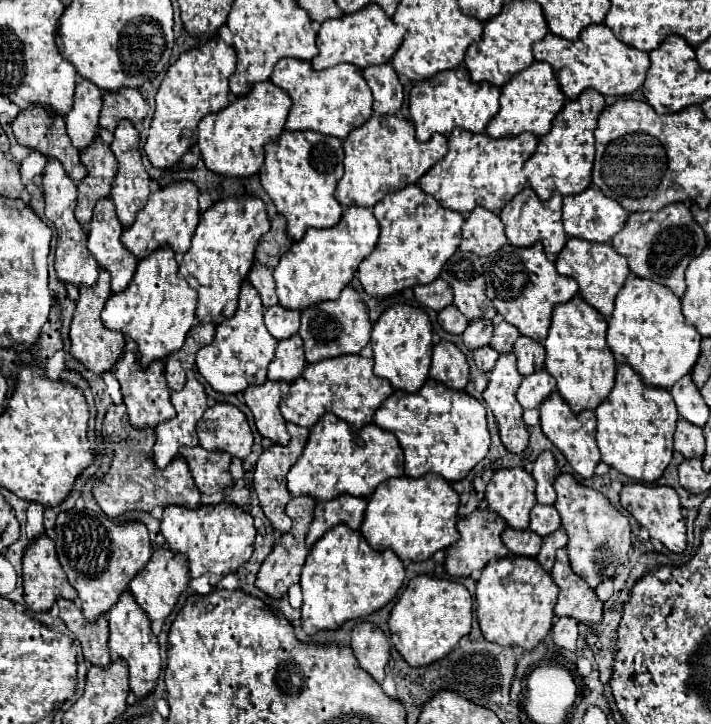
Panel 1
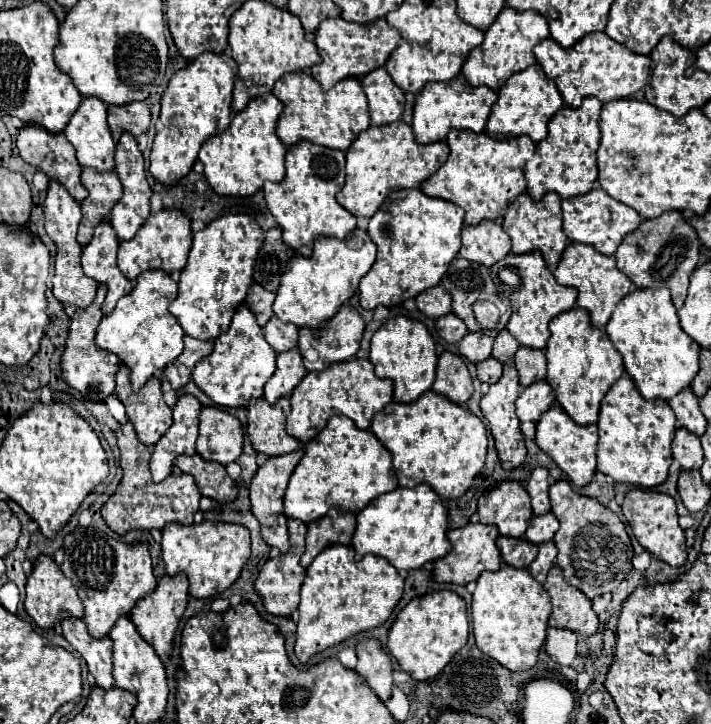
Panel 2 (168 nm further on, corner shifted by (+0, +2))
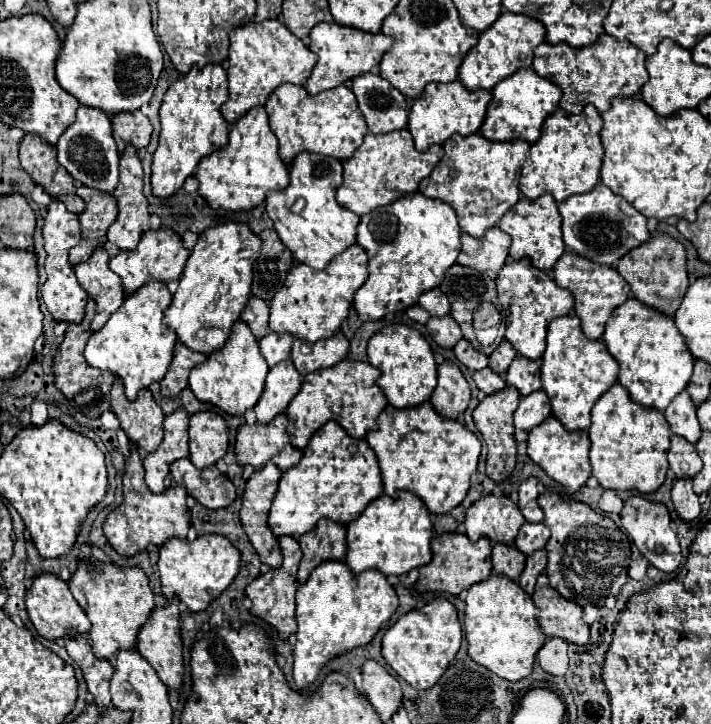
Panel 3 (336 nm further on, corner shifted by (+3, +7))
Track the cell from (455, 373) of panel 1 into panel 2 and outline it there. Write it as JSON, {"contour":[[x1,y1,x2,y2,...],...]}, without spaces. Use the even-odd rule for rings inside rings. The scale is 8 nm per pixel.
{"contour":[[448,351,438,357,438,373,436,373,432,391,456,405,464,405,470,399,474,389,462,357]]}

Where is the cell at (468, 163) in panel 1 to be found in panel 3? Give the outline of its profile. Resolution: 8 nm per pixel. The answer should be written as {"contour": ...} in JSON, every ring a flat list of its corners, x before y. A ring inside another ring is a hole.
{"contour":[[479,134,451,136,443,144,445,156,435,166,427,180,421,180,419,192,451,204,457,212,457,220,463,232,479,238,487,228,495,226,501,216,519,200,521,166,527,158,529,144,525,140,511,140,507,144,495,144]]}

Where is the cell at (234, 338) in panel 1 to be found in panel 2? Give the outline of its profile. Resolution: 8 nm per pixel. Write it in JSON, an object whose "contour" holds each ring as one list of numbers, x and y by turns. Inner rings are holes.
{"contour":[[242,303,232,317,230,329,214,341,214,351,194,367,192,379,218,407,248,407,250,399,264,393,264,383,276,371,276,353,264,339,262,329,254,321,250,309]]}

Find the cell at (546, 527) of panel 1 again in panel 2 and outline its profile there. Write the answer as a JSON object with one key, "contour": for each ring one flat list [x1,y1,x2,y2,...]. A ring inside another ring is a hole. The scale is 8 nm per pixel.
{"contour":[[546,513,542,517,532,517,530,519,530,525,528,525,524,537,526,537,526,541,530,541,534,545,540,545,540,543,552,541,556,531,558,531,558,521,554,519,552,513]]}

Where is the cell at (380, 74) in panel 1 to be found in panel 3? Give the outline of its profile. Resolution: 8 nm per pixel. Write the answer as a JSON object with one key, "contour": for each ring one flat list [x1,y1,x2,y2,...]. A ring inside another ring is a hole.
{"contour":[[367,72,351,80,359,110,371,132,387,134,407,126,407,100,379,74]]}

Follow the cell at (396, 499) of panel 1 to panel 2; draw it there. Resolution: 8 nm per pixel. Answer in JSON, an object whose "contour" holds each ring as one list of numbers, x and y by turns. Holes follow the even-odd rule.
{"contour":[[418,485,412,489,394,489,392,493,380,495,368,507,356,515,356,531,352,537,352,547,356,557,368,553,384,557,398,571,420,569,428,561,436,561,450,551,448,531,448,513,442,505,442,499,428,487]]}

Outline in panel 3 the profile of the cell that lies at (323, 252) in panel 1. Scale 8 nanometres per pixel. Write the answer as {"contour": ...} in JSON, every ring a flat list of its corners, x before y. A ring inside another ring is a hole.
{"contour":[[353,244,345,252,337,254,327,268,315,272,305,264,295,264,287,274,283,288,271,300,269,328,275,332,289,332,295,338,303,338,311,344,333,336,349,314,353,294,369,278,367,252,359,244]]}

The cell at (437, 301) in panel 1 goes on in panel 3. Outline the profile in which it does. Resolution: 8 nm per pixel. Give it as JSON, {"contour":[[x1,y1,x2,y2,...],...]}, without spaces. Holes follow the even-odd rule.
{"contour":[[439,288,423,292,423,296,419,296,417,304,423,310,427,310,431,316,447,316,449,314,449,300]]}

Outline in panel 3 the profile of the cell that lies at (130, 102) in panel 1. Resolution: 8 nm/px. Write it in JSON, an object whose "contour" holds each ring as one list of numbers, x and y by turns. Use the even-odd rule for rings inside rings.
{"contour":[[141,110,135,112,119,112,119,116,111,118,113,124,113,136,121,138,127,144,133,144,135,148,143,148,149,144,153,126]]}

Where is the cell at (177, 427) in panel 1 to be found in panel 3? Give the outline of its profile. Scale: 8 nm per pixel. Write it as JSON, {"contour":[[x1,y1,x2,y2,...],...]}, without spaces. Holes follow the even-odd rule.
{"contour":[[177,408,173,414,165,416,163,430,163,442,143,460,143,464,147,464,145,482,151,492,163,492,169,466,175,460,189,456,189,412,185,408]]}

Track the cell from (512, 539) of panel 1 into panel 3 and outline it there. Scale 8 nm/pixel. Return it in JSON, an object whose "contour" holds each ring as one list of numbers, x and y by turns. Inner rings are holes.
{"contour":[[493,544,491,562,495,574,503,574,511,580,517,580,525,568,525,560,527,556,523,556,523,552,519,552,513,544]]}

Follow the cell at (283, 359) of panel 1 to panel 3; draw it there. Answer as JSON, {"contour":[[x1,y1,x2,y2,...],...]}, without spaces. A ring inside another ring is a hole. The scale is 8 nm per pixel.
{"contour":[[287,358,283,360,283,364,275,364,275,368,269,370,263,396,255,404,257,420,261,424,267,424,271,418,281,414,291,402,291,398,299,392,303,376,293,366,295,364]]}

